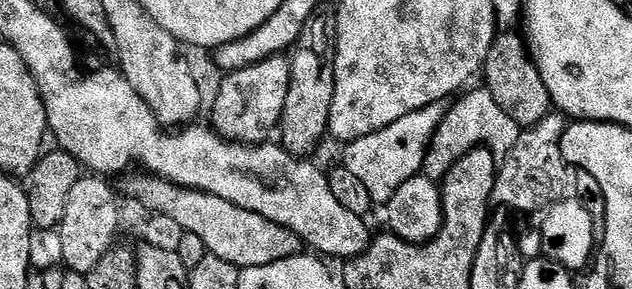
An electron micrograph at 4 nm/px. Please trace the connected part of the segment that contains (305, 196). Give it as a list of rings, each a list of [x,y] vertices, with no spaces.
[[[121,72],[116,77],[108,77],[108,85],[92,85],[92,81],[88,81],[88,85],[81,85],[76,79],[76,87],[72,87],[71,81],[68,93],[78,93],[78,103],[68,103],[68,109],[42,109],[42,116],[47,121],[49,134],[56,136],[56,141],[60,144],[57,146],[80,162],[85,170],[96,175],[109,175],[108,173],[124,173],[131,165],[141,165],[173,186],[226,199],[226,203],[257,213],[266,220],[273,221],[275,225],[289,229],[305,246],[313,245],[317,254],[329,253],[332,257],[351,259],[368,248],[370,235],[368,237],[367,227],[360,225],[361,218],[357,214],[346,211],[346,207],[342,207],[342,203],[334,199],[325,170],[315,169],[311,160],[293,157],[276,143],[238,145],[224,140],[219,133],[208,127],[184,127],[179,131],[169,131],[152,114],[150,107]]]

